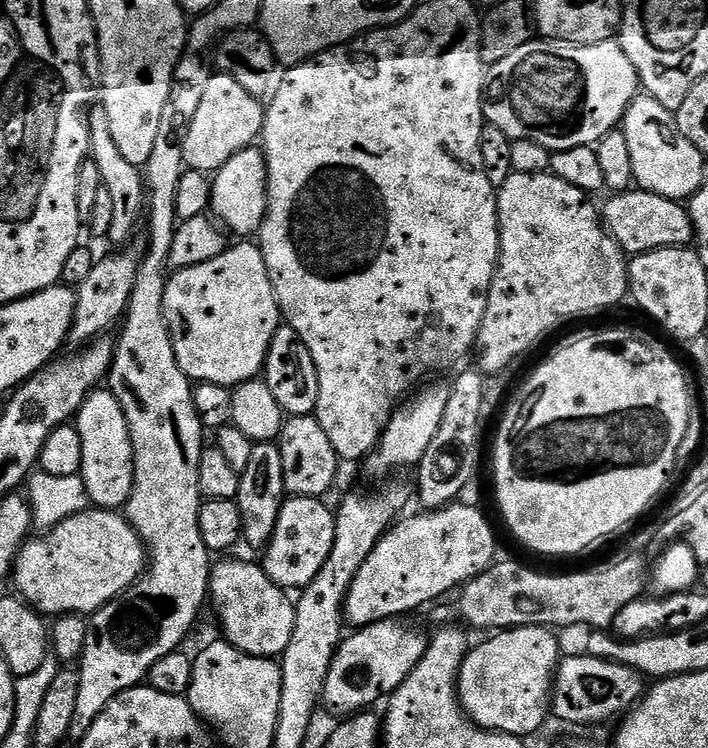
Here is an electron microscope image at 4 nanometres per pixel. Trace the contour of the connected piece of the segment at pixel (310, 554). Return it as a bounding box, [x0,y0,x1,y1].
[262,496,336,590]

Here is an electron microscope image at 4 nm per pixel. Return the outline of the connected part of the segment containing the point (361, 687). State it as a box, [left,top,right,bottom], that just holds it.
[322,618,429,714]

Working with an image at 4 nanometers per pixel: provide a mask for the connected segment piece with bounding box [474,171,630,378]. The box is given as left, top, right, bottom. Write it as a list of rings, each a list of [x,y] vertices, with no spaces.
[[[551,171],[542,174],[518,174],[512,173],[512,177],[508,179],[498,190],[498,211],[500,214],[500,259],[496,265],[496,276],[492,279],[492,285],[488,291],[488,305],[486,306],[486,314],[482,326],[476,335],[476,343],[474,345],[475,363],[478,365],[485,377],[493,378],[499,372],[504,372],[519,356],[524,356],[531,350],[535,344],[540,344],[547,338],[551,332],[556,332],[563,326],[567,320],[576,320],[579,316],[592,316],[595,312],[604,312],[607,308],[612,308],[619,302],[623,296],[629,295],[628,286],[628,266],[629,261],[626,254],[618,246],[618,242],[604,228],[604,221],[601,213],[591,204],[589,193],[578,190],[574,186],[570,186],[570,182],[562,182],[562,178],[553,176]]]

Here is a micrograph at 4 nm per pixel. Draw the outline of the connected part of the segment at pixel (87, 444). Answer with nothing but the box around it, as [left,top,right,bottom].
[74,390,134,509]

